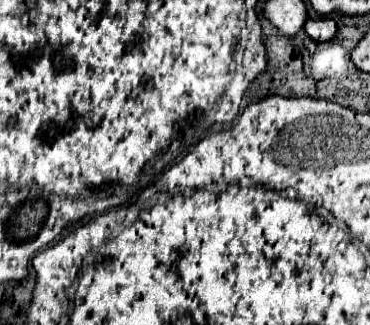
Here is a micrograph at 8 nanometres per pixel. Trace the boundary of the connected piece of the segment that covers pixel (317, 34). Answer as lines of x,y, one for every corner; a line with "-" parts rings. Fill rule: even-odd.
309,19
305,21
303,29
313,41
329,41
337,33
337,25
331,19

